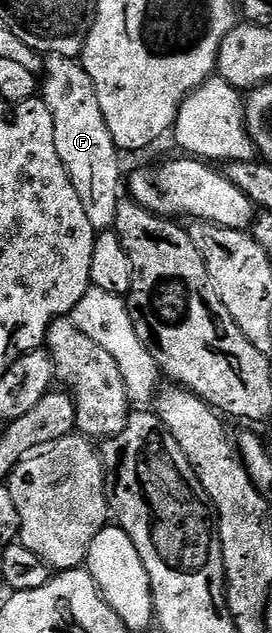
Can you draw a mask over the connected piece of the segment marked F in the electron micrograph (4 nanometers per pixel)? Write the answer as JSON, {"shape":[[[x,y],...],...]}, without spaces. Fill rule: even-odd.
{"shape":[[[47,55],[44,60],[44,75],[40,80],[40,99],[48,106],[48,110],[52,110],[52,122],[56,130],[56,154],[60,154],[60,162],[64,162],[68,178],[72,178],[72,186],[76,186],[76,194],[80,194],[80,202],[88,213],[88,222],[92,222],[95,233],[113,229],[116,206],[124,198],[124,172],[122,176],[122,164],[118,161],[120,149],[114,144],[108,122],[104,122],[104,113],[100,111],[100,98],[96,98],[96,86],[92,78],[75,57]]]}

